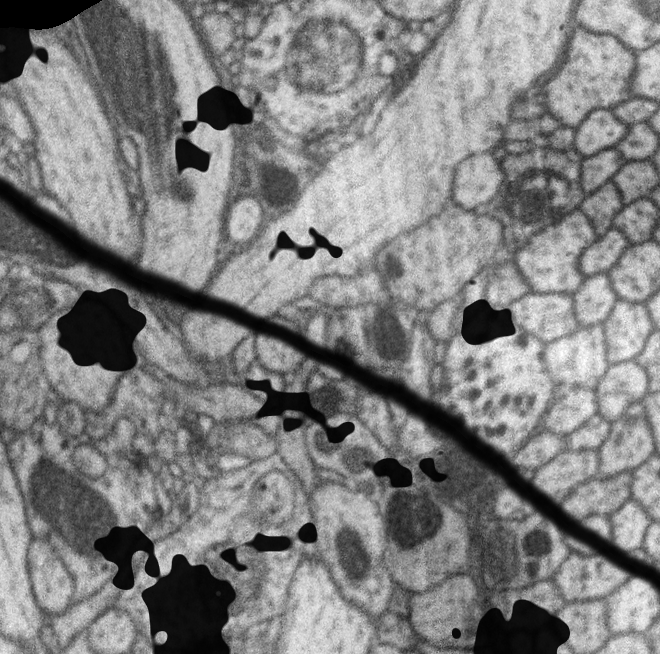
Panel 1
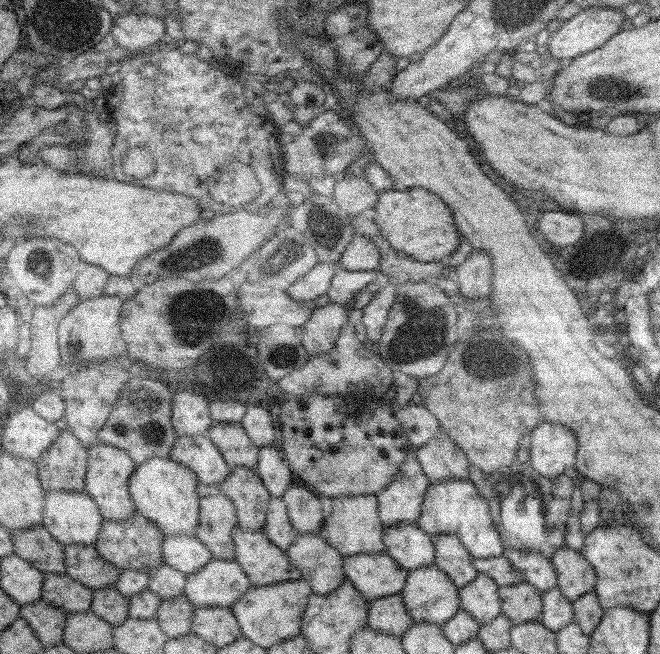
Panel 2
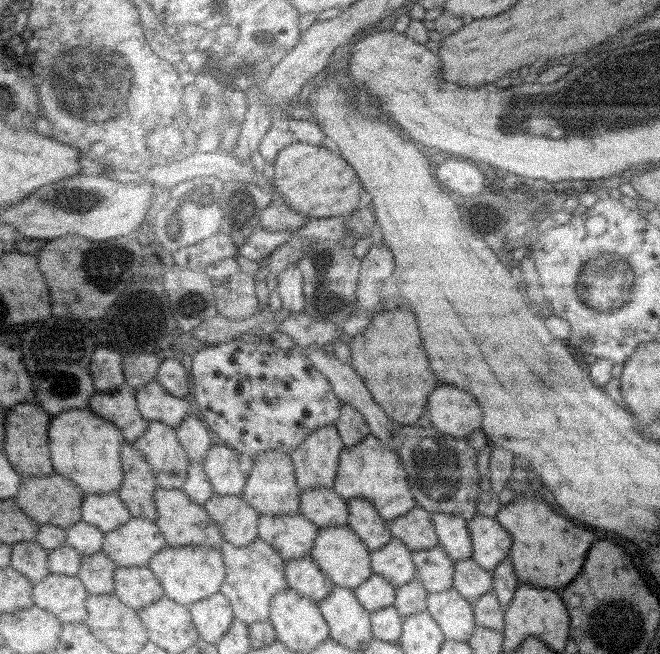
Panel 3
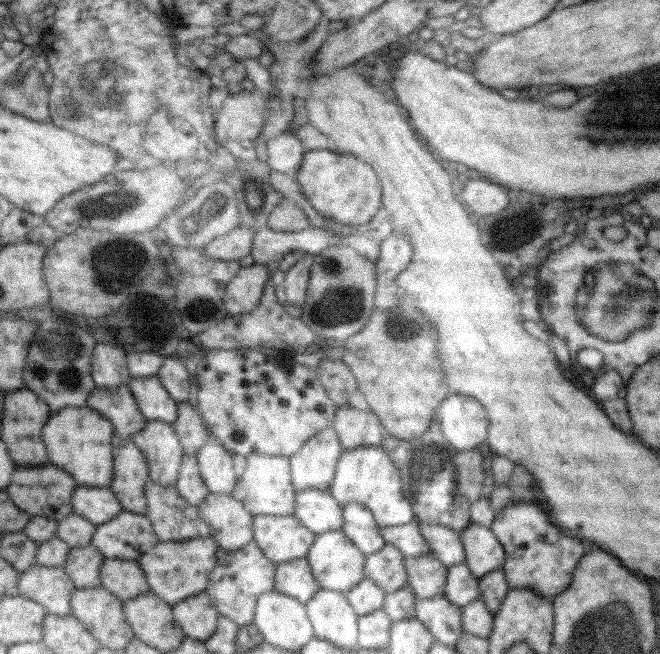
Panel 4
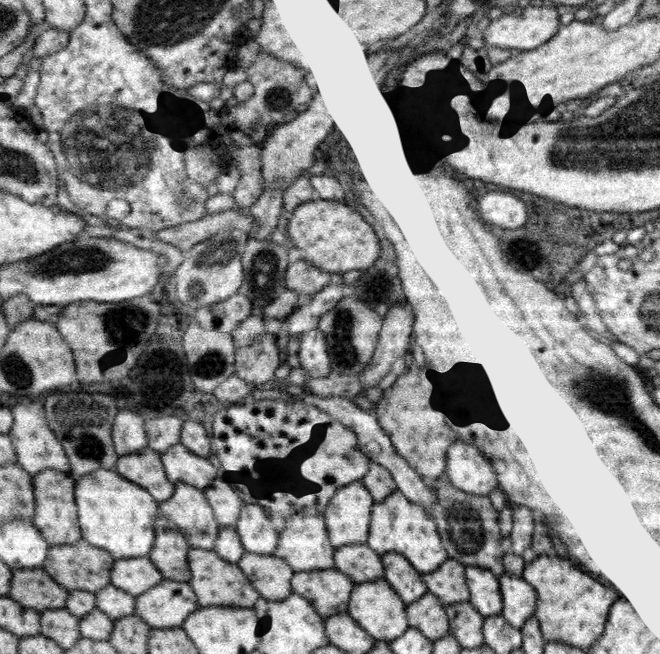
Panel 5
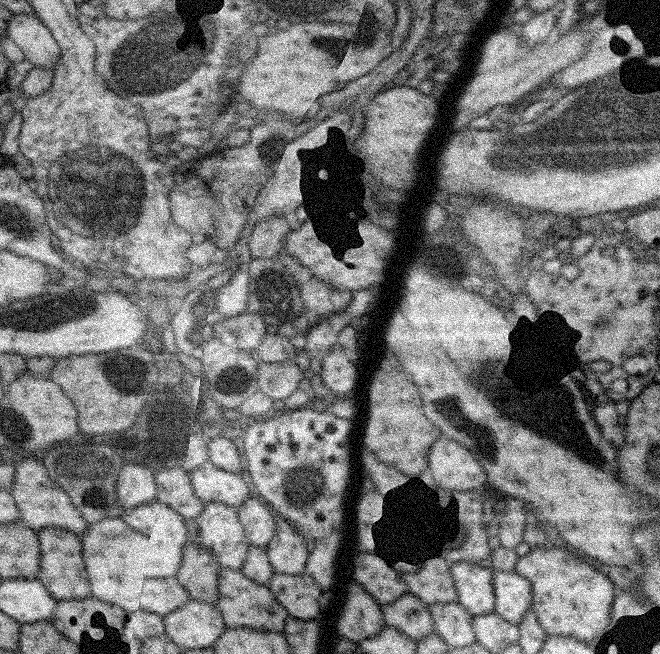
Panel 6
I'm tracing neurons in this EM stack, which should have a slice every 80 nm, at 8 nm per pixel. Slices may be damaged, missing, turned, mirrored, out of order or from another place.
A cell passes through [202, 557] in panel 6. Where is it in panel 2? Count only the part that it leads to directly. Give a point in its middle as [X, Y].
[219, 516]

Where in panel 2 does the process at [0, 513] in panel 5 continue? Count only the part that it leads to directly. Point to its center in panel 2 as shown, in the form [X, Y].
[63, 467]

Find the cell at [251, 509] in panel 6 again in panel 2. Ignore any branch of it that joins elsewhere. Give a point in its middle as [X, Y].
[277, 476]

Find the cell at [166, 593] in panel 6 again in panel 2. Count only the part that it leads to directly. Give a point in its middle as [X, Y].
[186, 553]

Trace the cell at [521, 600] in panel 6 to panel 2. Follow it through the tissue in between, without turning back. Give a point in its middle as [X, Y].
[576, 575]

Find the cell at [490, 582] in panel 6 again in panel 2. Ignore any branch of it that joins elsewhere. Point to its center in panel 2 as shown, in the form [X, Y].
[540, 571]

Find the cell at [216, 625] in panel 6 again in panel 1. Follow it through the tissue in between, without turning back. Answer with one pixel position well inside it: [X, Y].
[656, 484]

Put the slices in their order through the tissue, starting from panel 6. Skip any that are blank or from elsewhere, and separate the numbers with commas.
6, 5, 3, 1, 4, 2

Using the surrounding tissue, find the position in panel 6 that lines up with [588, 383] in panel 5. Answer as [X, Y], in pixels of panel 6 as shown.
[529, 400]

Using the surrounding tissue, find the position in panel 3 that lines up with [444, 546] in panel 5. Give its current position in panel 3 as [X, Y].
[414, 494]

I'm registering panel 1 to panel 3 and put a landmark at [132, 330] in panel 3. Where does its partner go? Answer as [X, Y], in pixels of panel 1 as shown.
[475, 482]

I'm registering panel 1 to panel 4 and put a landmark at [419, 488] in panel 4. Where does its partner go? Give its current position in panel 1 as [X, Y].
[547, 208]

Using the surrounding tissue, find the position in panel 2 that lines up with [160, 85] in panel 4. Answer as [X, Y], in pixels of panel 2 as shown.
[224, 135]

